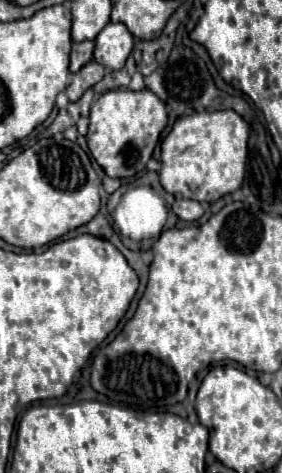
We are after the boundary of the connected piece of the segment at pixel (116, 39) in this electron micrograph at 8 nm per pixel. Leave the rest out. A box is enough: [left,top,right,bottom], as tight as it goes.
[95,22,133,70]

